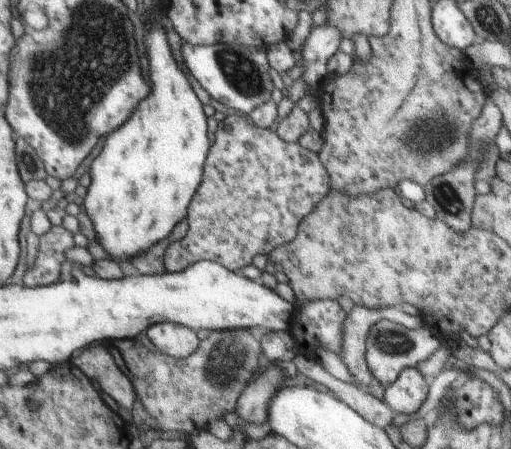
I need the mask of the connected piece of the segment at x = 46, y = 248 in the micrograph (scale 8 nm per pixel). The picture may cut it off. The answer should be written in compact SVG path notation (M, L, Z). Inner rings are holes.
M53 226L39 238L39 252L34 267L25 271L24 285L42 287L60 282L60 267L66 260L66 250L76 246L69 231L62 226Z

